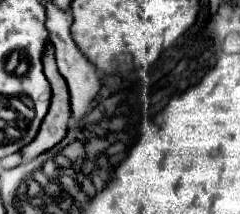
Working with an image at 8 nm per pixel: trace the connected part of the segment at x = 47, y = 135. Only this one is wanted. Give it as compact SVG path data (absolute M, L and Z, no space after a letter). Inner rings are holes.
M49 41L45 45L45 53L43 53L43 69L45 69L45 77L53 89L51 107L49 107L47 117L43 119L43 125L39 129L39 137L35 137L35 141L31 141L31 145L27 145L27 149L21 149L23 161L35 159L37 155L45 153L47 149L51 149L53 145L63 141L63 137L69 129L69 117L71 117L71 113L69 113L69 89L67 89L65 79L57 71L55 47L51 47Z

